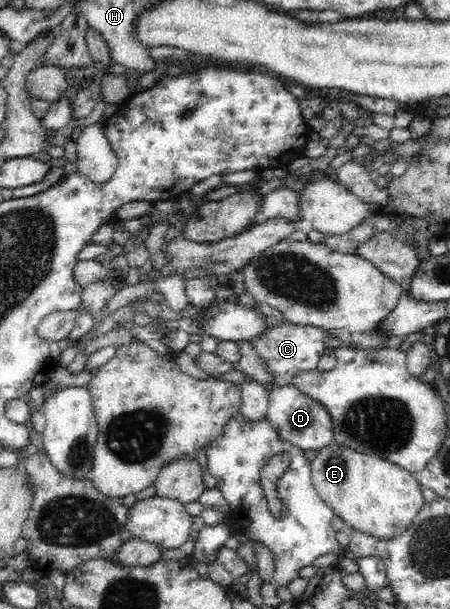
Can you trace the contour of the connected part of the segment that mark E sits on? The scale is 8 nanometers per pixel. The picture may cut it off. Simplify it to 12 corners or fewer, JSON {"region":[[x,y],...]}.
{"region":[[332,442],[310,462],[345,522],[394,538],[424,504],[416,474]]}

